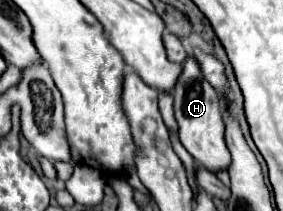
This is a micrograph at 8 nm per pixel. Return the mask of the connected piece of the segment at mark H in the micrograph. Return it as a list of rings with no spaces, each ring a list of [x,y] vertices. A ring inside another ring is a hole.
[[[188,54],[182,64],[182,74],[172,90],[174,96],[174,112],[178,122],[178,136],[184,148],[194,156],[198,166],[208,168],[210,172],[218,172],[230,166],[230,152],[224,142],[224,120],[220,110],[220,100],[216,90],[212,90],[210,82],[200,74],[200,64],[196,64],[194,56]]]

